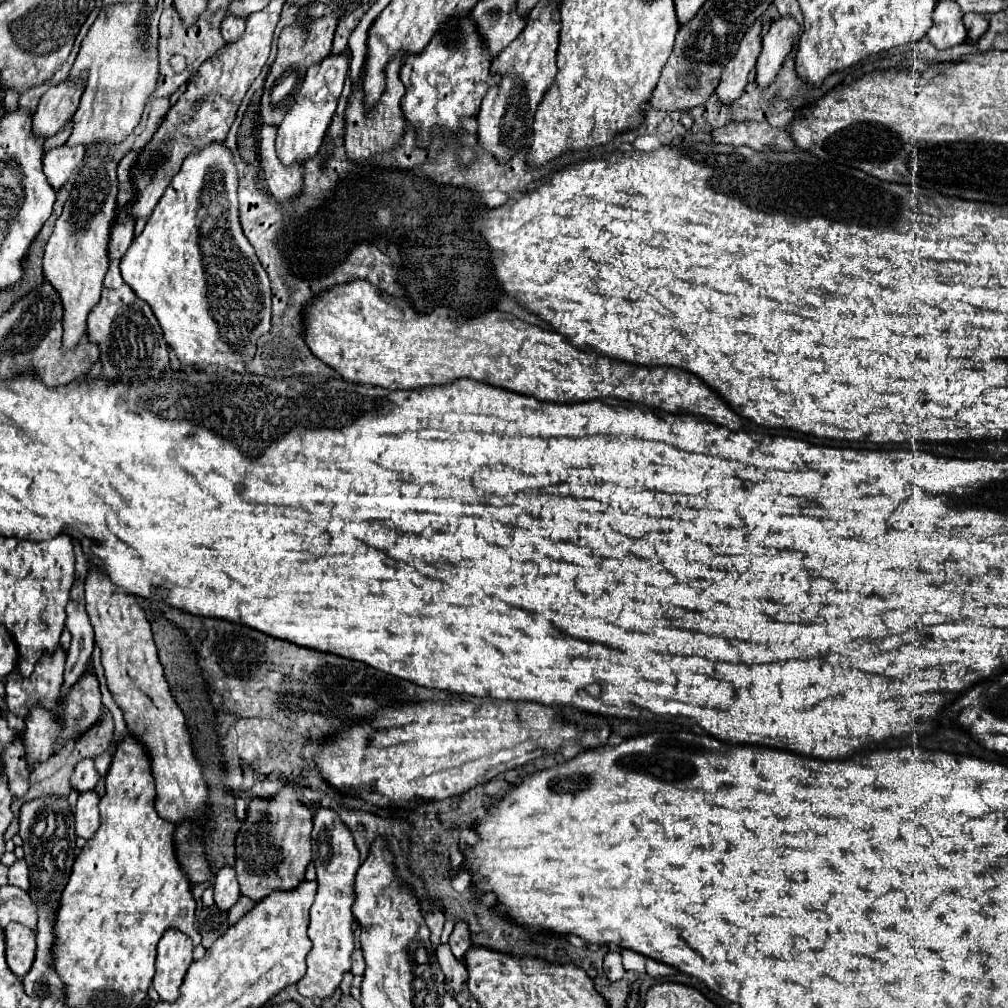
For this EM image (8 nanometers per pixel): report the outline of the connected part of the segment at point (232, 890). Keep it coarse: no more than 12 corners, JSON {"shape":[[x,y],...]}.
{"shape":[[219,869],[215,877],[215,905],[227,911],[239,891],[235,869]]}

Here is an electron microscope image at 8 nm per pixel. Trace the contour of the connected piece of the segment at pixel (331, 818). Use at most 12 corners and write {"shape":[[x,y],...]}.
{"shape":[[331,807],[313,813],[317,895],[305,997],[351,969],[359,849]]}

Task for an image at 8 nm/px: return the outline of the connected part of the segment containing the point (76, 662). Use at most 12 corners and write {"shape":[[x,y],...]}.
{"shape":[[75,541],[75,585],[67,603],[65,683],[61,695],[87,669],[93,627],[85,613],[87,555]]}

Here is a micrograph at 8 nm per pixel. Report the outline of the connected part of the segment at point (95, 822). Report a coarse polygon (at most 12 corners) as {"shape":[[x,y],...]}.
{"shape":[[81,793],[75,831],[91,839],[99,827],[99,795]]}

